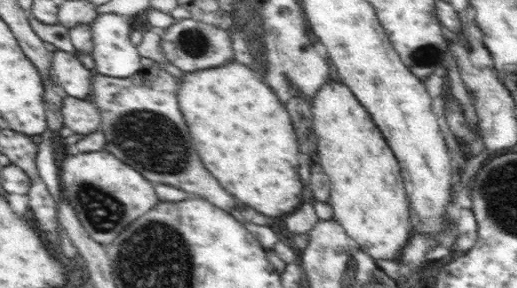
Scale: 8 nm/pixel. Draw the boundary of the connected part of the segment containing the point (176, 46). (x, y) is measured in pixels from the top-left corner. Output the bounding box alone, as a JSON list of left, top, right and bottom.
[160,19,235,74]

